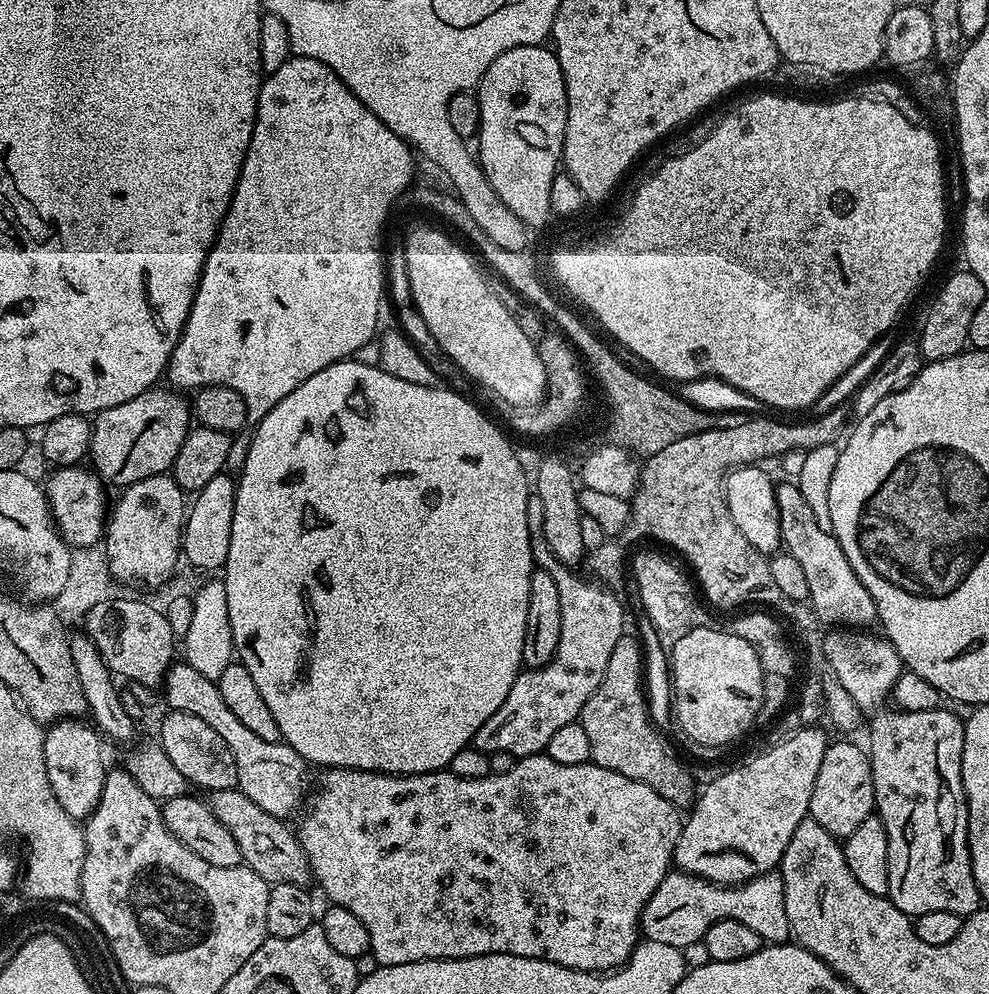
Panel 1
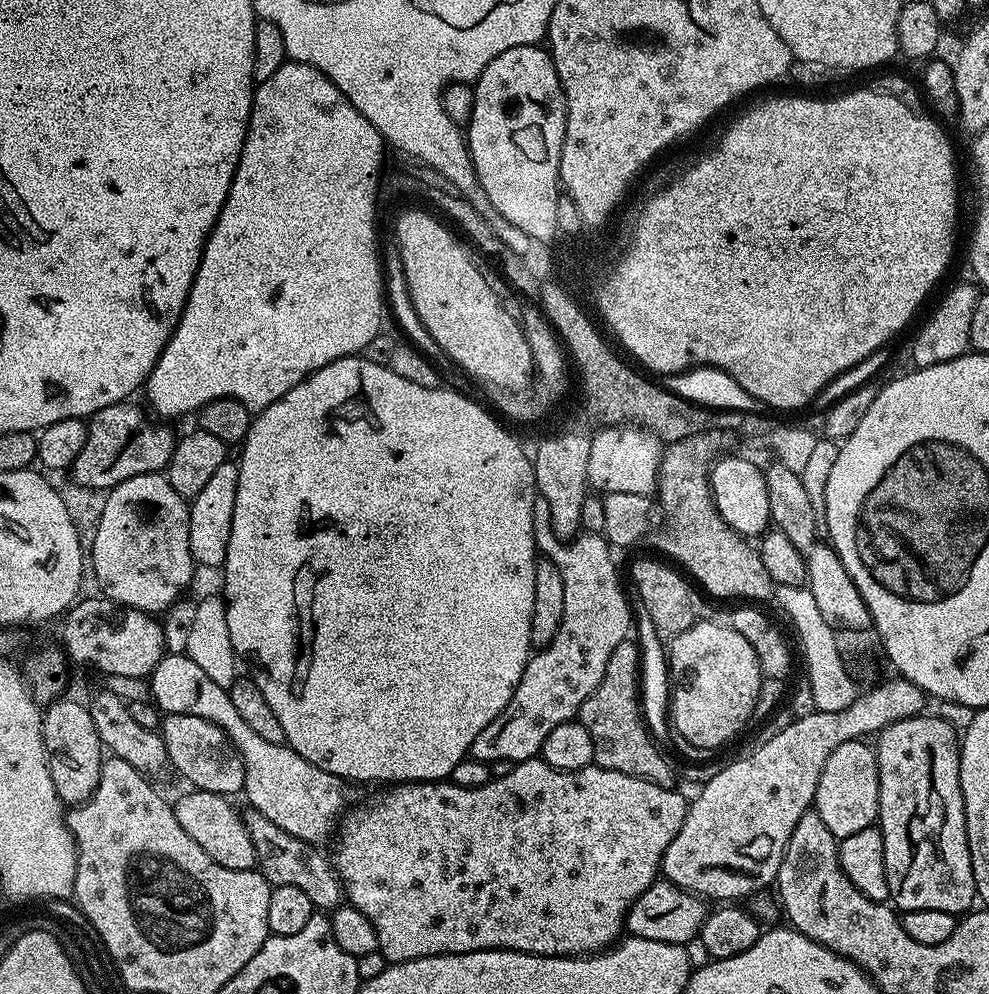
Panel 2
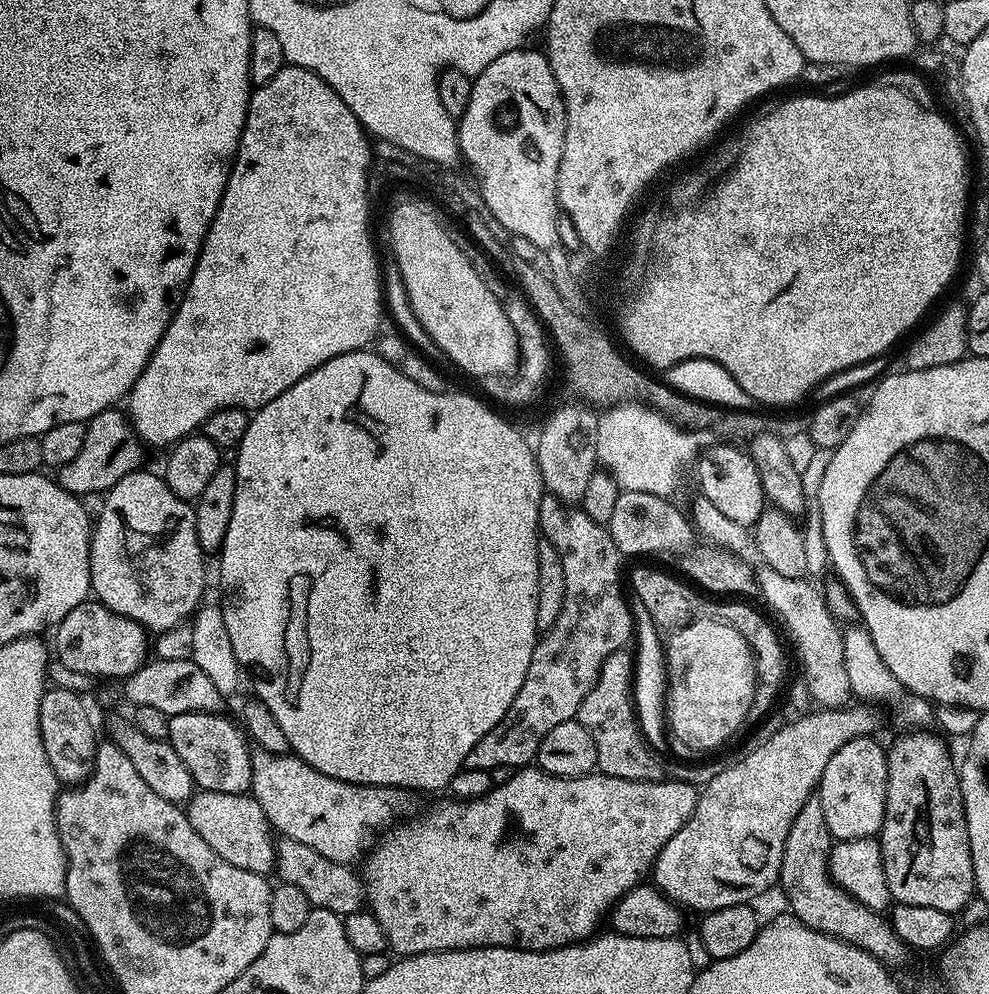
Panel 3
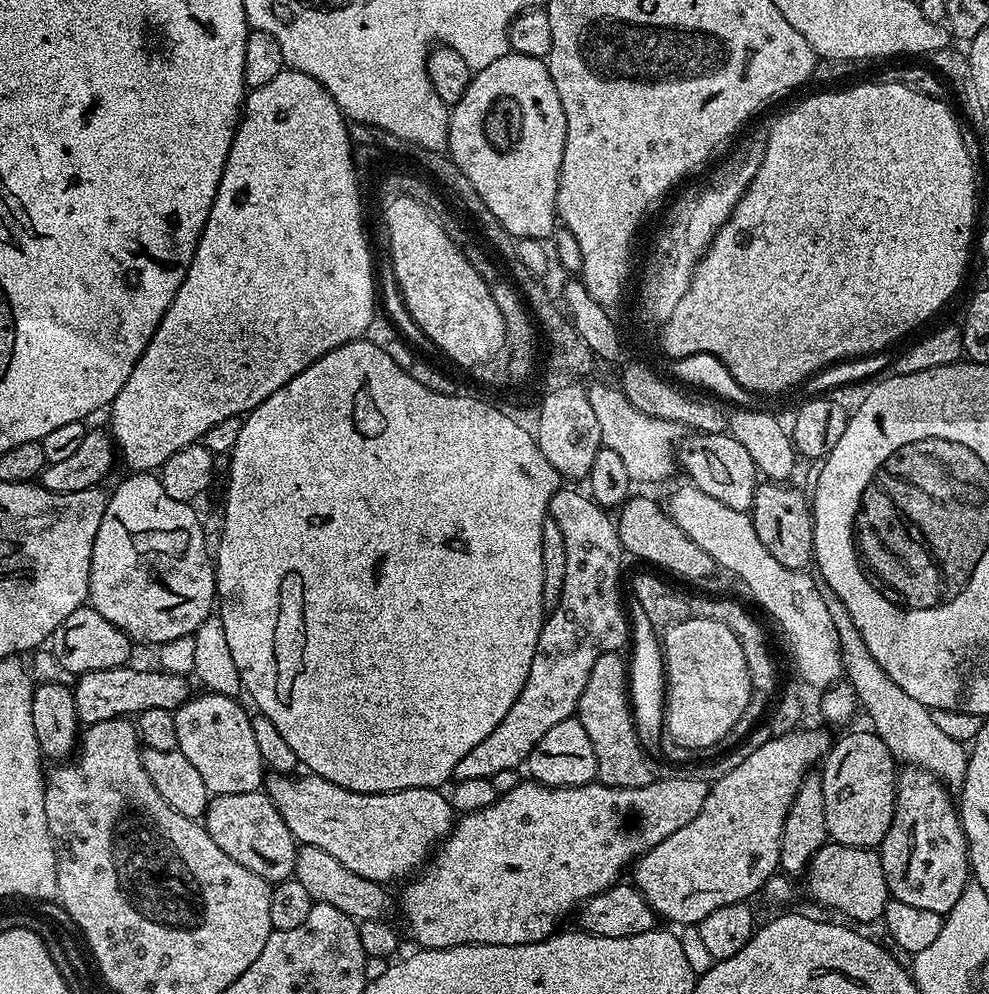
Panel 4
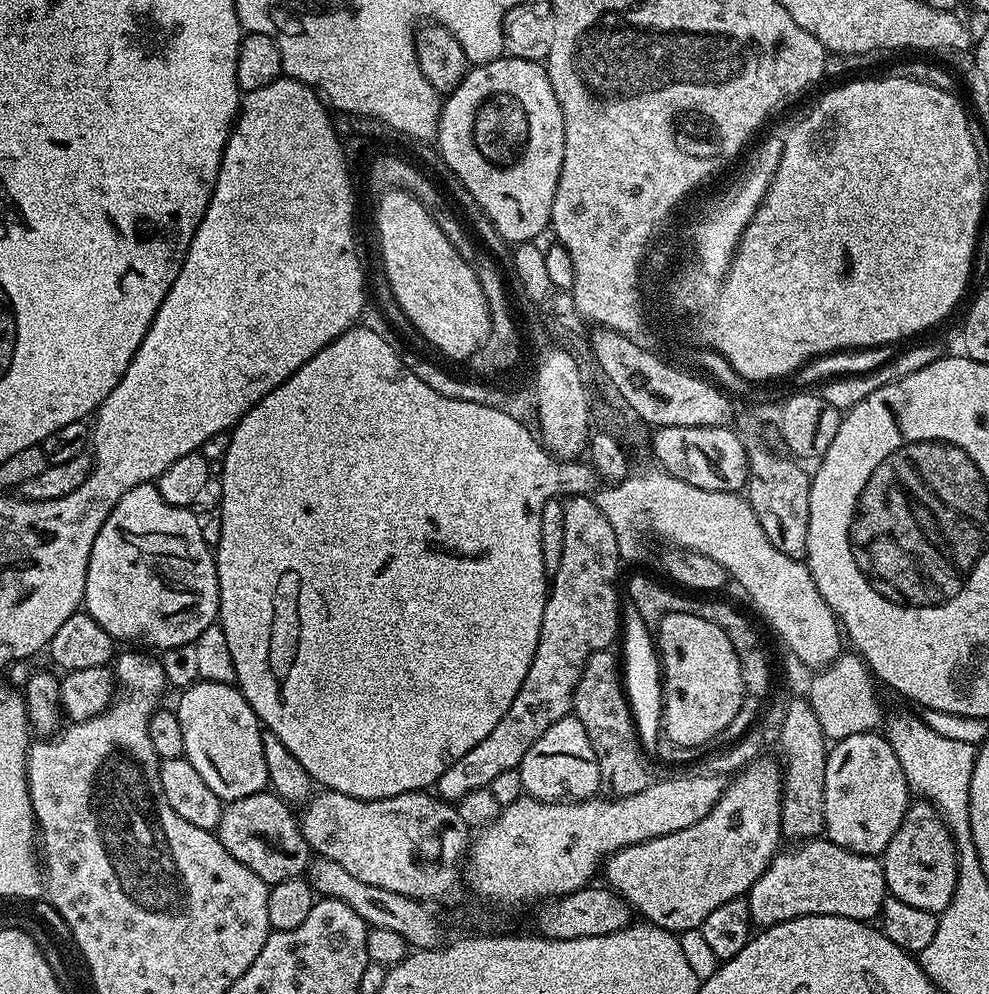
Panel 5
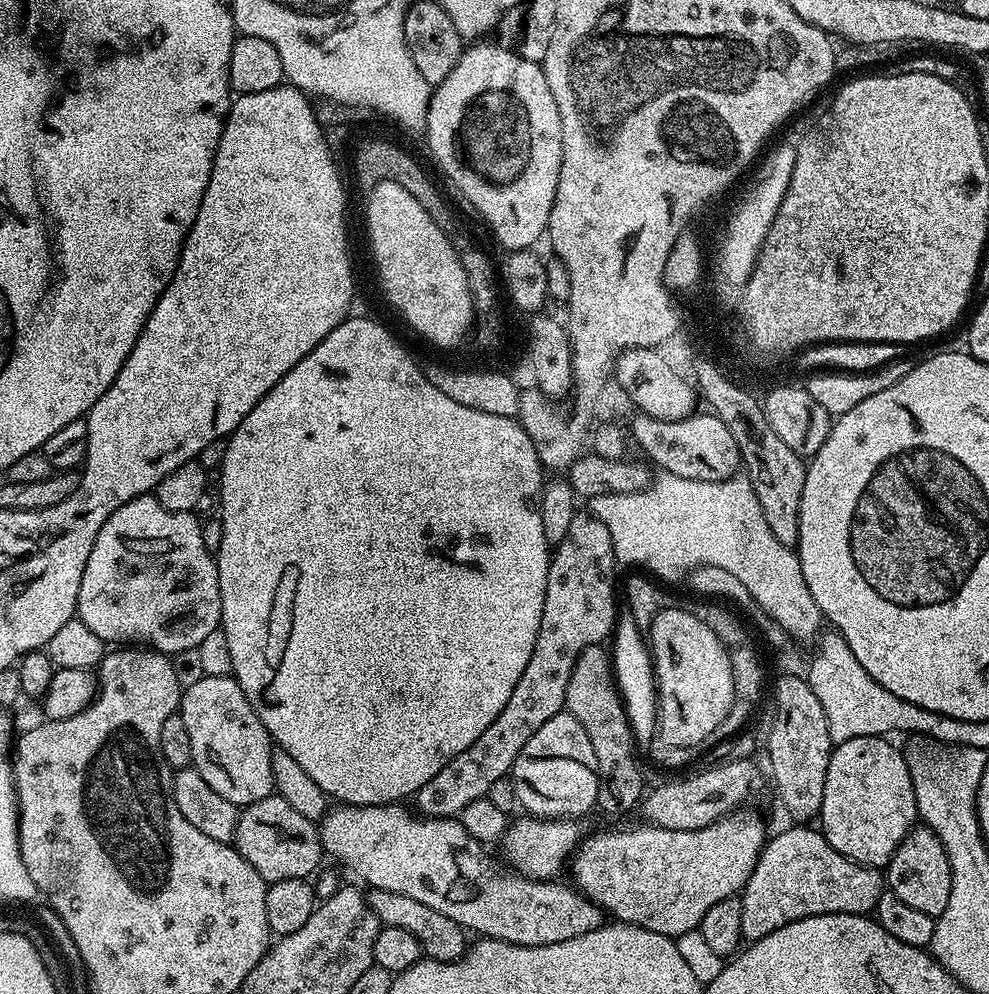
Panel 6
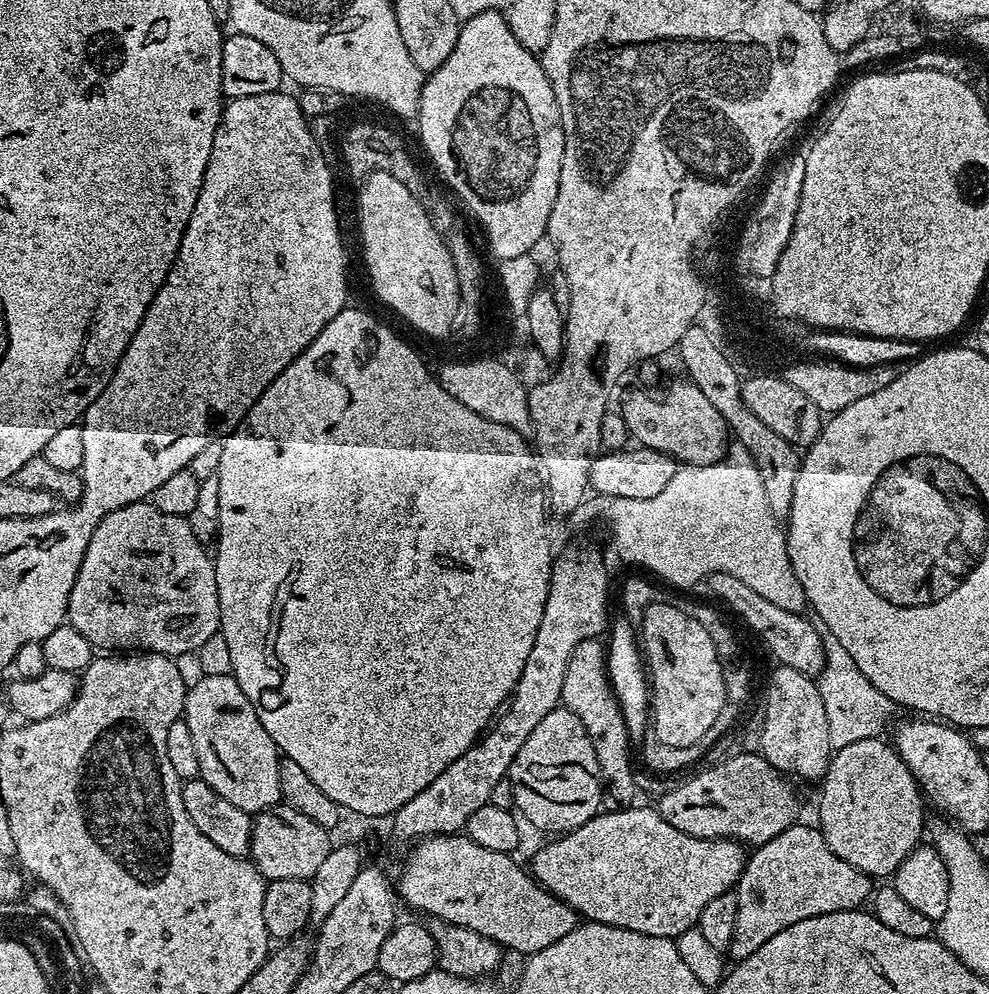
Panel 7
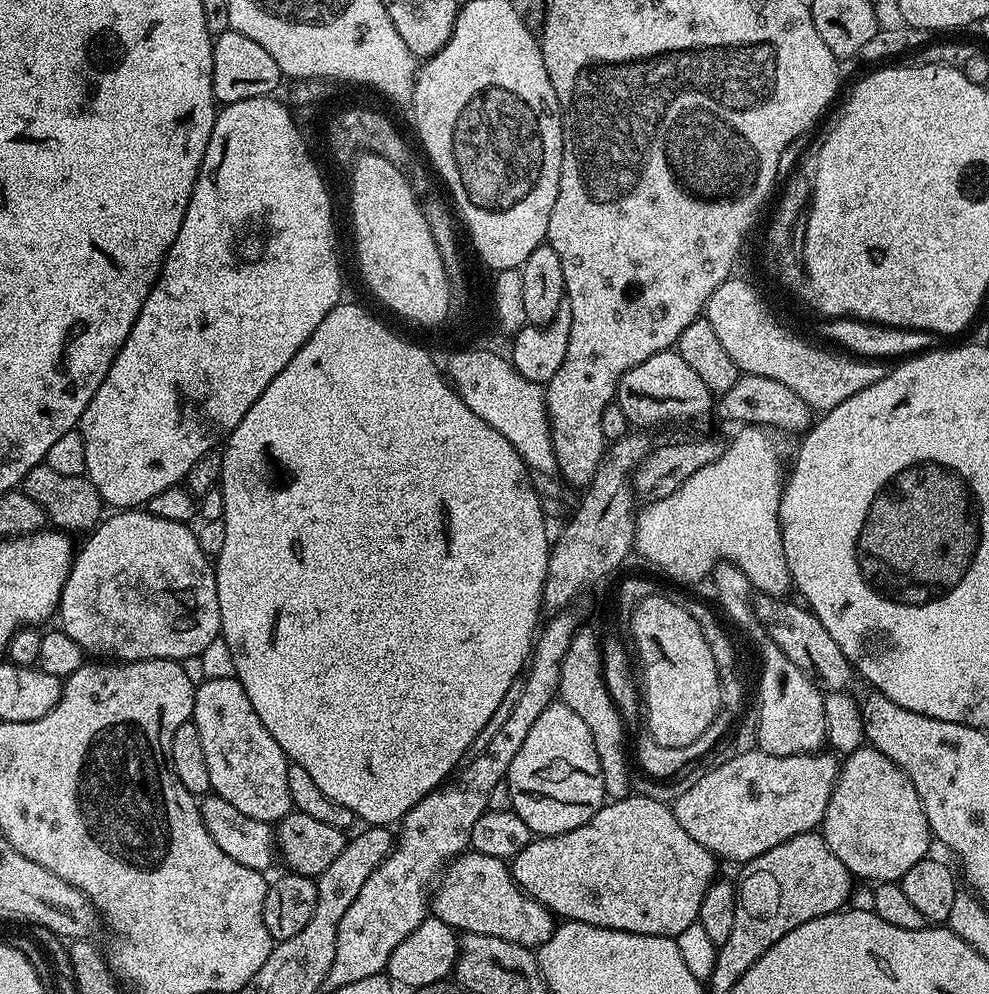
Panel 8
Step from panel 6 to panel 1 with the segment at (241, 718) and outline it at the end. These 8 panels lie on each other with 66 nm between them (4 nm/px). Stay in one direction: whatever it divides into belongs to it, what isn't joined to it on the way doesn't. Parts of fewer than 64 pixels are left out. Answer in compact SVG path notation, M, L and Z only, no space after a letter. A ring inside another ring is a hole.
M169 711L167 715L160 724L158 743L166 750L166 758L170 758L170 762L174 762L187 778L189 785L208 788L209 793L236 787L238 770L234 754L230 754L226 742L222 742L222 738L218 738L202 718L194 718L194 714Z

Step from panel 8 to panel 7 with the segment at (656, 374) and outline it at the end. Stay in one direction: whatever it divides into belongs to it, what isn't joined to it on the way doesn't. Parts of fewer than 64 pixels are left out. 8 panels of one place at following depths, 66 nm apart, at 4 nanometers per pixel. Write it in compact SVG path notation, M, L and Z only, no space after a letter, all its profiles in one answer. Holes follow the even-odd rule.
M676 380L665 392L652 392L656 390L637 387L633 392L625 394L624 401L618 405L618 411L626 422L629 437L639 447L673 456L684 466L706 466L722 459L730 447L728 423L691 380Z

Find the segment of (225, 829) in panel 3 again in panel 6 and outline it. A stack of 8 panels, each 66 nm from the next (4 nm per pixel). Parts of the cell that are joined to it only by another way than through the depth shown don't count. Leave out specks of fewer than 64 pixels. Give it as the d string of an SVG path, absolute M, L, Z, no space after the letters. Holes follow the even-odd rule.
M275 794L247 805L240 812L236 823L234 847L242 854L242 858L246 858L246 862L250 862L250 866L254 866L254 870L258 870L258 874L265 882L286 878L302 880L311 877L321 867L321 865L319 866L320 856L322 857L319 827L313 821L302 818L302 814L298 814L298 810L294 810L294 806L290 806L290 802L286 802L286 798Z

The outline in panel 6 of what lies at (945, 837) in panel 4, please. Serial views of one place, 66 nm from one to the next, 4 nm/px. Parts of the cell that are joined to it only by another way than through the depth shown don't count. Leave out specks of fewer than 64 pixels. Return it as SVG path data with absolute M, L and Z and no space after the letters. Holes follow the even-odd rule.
M926 826L913 827L908 837L900 843L892 860L886 866L886 884L902 902L923 910L925 914L938 917L946 910L946 902L950 898L950 862L946 858L946 850L942 850L942 842Z

